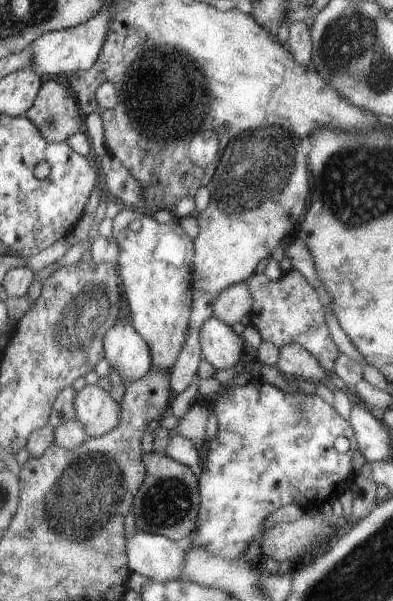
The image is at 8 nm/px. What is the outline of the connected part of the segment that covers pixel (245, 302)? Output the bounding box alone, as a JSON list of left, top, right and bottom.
[214,282,253,325]

